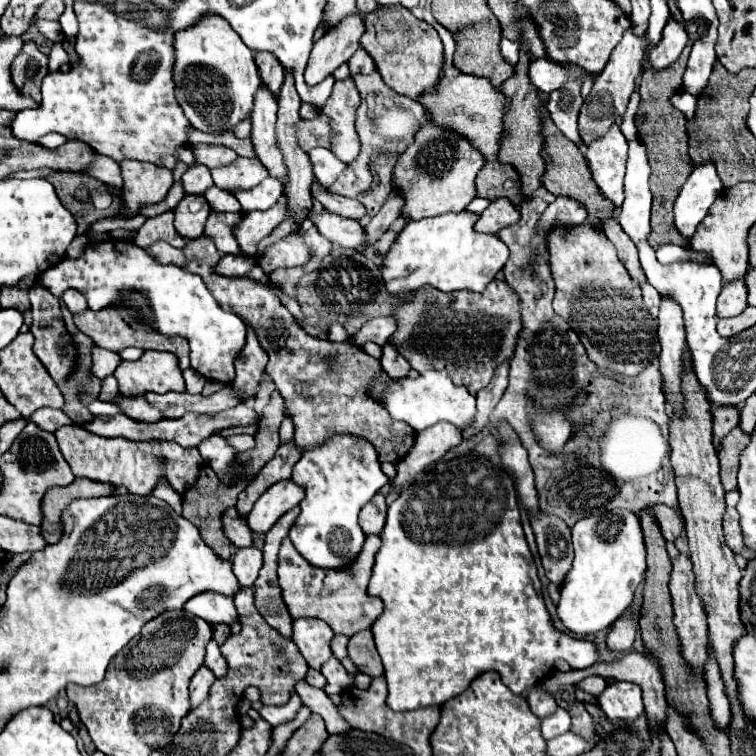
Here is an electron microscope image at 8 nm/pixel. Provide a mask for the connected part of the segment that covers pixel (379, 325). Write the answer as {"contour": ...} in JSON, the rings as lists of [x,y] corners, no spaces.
{"contour":[[[378,317],[370,323],[366,323],[356,335],[352,335],[346,343],[352,343],[354,347],[362,349],[362,343],[366,341],[374,341],[378,345],[384,345],[388,341],[388,337],[396,331],[396,323],[394,317]]]}

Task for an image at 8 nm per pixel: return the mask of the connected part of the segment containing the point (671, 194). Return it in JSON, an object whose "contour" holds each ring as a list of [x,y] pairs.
{"contour":[[[690,37],[688,45],[684,47],[682,55],[676,59],[674,65],[666,67],[666,71],[650,71],[650,69],[646,69],[644,75],[642,75],[642,83],[640,83],[642,101],[640,101],[638,113],[646,115],[646,121],[640,127],[640,141],[646,145],[648,163],[650,163],[650,169],[652,169],[652,173],[650,173],[650,189],[652,189],[652,195],[654,195],[654,203],[652,203],[650,245],[654,249],[658,249],[658,247],[662,247],[666,243],[684,243],[686,241],[682,237],[682,233],[674,225],[672,205],[674,205],[684,181],[692,173],[694,165],[692,165],[692,159],[688,155],[686,117],[684,117],[682,111],[678,111],[670,103],[670,97],[676,95],[682,89],[682,77],[684,77],[684,71],[686,71],[690,47],[692,47],[692,37]]]}

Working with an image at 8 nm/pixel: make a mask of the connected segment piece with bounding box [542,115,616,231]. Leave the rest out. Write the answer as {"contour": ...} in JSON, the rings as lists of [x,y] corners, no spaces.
{"contour":[[[546,115],[544,117],[544,139],[546,139],[546,147],[544,147],[544,159],[546,159],[546,175],[542,177],[542,185],[554,193],[556,197],[558,195],[566,195],[574,201],[578,201],[580,205],[586,207],[588,211],[588,223],[598,227],[598,231],[602,231],[602,223],[608,221],[608,219],[614,219],[616,217],[616,205],[598,191],[598,185],[594,183],[592,179],[592,173],[588,169],[588,163],[586,163],[586,157],[582,155],[582,151],[570,143],[560,131],[558,127],[554,127],[554,123],[550,121],[550,117]]]}

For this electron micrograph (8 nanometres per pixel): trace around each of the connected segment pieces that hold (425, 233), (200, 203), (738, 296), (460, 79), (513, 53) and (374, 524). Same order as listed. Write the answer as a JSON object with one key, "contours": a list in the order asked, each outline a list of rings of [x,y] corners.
{"contours":[[[[460,211],[460,213],[446,213],[446,215],[436,215],[436,217],[424,217],[418,221],[410,221],[398,235],[396,243],[390,247],[386,259],[384,259],[384,283],[390,293],[412,293],[420,289],[422,285],[432,285],[440,291],[458,291],[458,289],[468,289],[468,291],[482,291],[494,277],[496,273],[504,267],[508,261],[508,247],[502,239],[498,239],[492,233],[478,233],[474,231],[474,223],[478,221],[478,213],[470,211]]],[[[184,195],[184,199],[174,209],[174,215],[174,227],[178,229],[178,233],[186,239],[194,239],[204,233],[210,205],[204,195]]],[[[746,275],[724,283],[724,289],[718,297],[718,317],[736,317],[746,309]]],[[[460,73],[456,79],[442,79],[432,93],[422,95],[420,103],[438,125],[452,127],[454,131],[466,135],[482,151],[482,155],[486,155],[486,163],[494,161],[494,131],[506,131],[506,97],[490,83],[490,79],[466,73]]],[[[502,39],[500,49],[502,49],[504,59],[506,59],[506,61],[508,61],[508,63],[514,67],[514,65],[518,63],[518,51],[520,51],[518,43],[516,43],[516,41],[510,41],[510,39]]],[[[376,493],[374,499],[370,503],[366,503],[364,509],[360,511],[360,527],[366,535],[370,535],[370,533],[380,535],[382,529],[384,529],[384,521],[386,521],[384,495]]]]}

